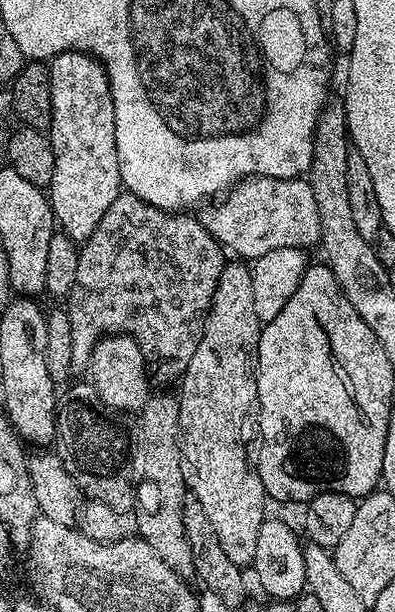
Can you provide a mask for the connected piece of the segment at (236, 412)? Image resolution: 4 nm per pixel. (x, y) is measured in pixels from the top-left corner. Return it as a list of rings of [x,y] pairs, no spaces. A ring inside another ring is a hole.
[[[244,262],[225,263],[222,274],[218,278],[218,286],[214,290],[214,298],[208,311],[208,317],[204,319],[204,333],[200,336],[198,350],[194,350],[194,358],[190,358],[190,362],[186,366],[184,375],[179,381],[179,384],[181,383],[180,392],[178,391],[178,399],[180,401],[180,453],[182,454],[181,474],[183,476],[183,483],[186,485],[187,491],[191,495],[196,496],[198,502],[202,502],[202,510],[206,510],[206,514],[210,518],[210,526],[214,526],[214,534],[218,534],[218,542],[222,542],[222,551],[230,557],[230,562],[241,566],[252,564],[254,550],[258,550],[258,530],[262,530],[266,519],[266,513],[264,513],[266,493],[262,486],[260,470],[257,468],[254,459],[254,445],[258,440],[258,413],[260,410],[258,406],[258,382],[256,381],[256,347],[260,341],[261,327],[258,314],[254,314],[254,282],[252,281],[251,267]]]

